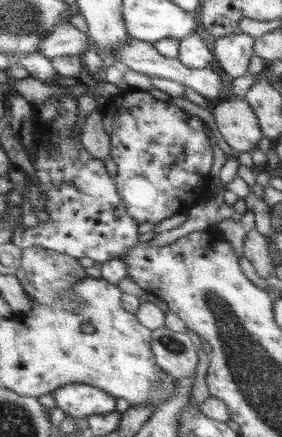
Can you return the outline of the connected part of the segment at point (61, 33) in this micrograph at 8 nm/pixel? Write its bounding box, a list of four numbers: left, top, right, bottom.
[42,20,90,61]

